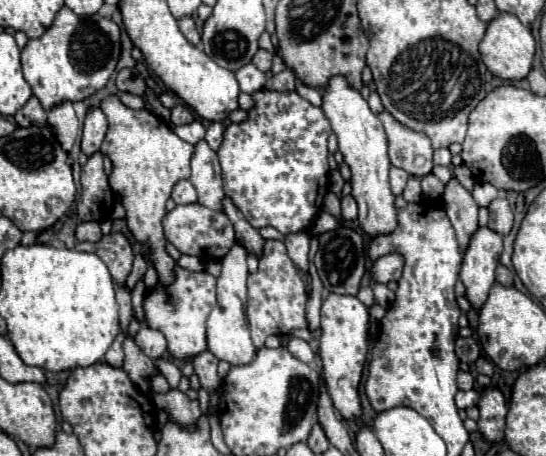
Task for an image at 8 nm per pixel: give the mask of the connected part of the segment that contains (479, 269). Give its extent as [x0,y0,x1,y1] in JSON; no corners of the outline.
[461,227,503,309]

